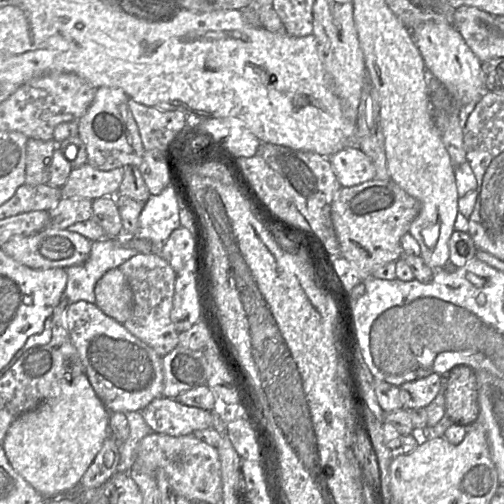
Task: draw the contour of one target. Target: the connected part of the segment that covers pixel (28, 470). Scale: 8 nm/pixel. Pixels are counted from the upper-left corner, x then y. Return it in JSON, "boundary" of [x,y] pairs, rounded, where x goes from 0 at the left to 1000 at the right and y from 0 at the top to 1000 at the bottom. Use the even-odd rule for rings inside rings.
{"boundary":[[[163,742],[121,756],[77,806],[32,829],[12,859],[4,887],[26,931],[83,984],[105,990],[157,962],[169,935],[218,863],[216,829],[218,817],[190,784],[171,744]]]}

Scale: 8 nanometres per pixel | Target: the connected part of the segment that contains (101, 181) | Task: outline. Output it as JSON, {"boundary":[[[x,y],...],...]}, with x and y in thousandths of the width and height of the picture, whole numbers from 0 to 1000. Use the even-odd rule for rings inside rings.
{"boundary":[[[171,321],[141,337],[133,359],[121,371],[123,393],[188,397],[200,391],[228,391],[244,345],[246,333],[200,339]]]}

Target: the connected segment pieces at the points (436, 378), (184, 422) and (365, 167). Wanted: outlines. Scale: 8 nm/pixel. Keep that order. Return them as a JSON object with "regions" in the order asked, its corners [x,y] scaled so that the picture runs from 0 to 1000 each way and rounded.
{"regions":[[[[867,740],[792,766],[798,806],[806,813],[845,810],[867,786],[879,746]]],[[[317,786],[282,815],[282,827],[300,857],[343,867],[383,861],[391,853],[435,849],[444,857],[442,833],[427,815],[369,806],[351,792]]],[[[710,290],[681,294],[653,315],[679,371],[710,367],[746,349],[740,321]]]]}

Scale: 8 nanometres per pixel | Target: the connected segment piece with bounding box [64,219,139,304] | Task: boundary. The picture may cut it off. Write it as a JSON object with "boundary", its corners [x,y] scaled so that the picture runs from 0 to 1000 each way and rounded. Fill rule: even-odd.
{"boundary":[[[181,435],[149,442],[131,454],[137,460],[159,464],[177,474],[183,480],[183,490],[175,512],[165,522],[127,532],[133,542],[127,593],[131,593],[137,601],[169,597],[188,603],[187,571],[192,558],[214,536],[232,532],[260,510],[276,504],[276,500],[254,490],[244,472],[212,472],[206,454]]]}

